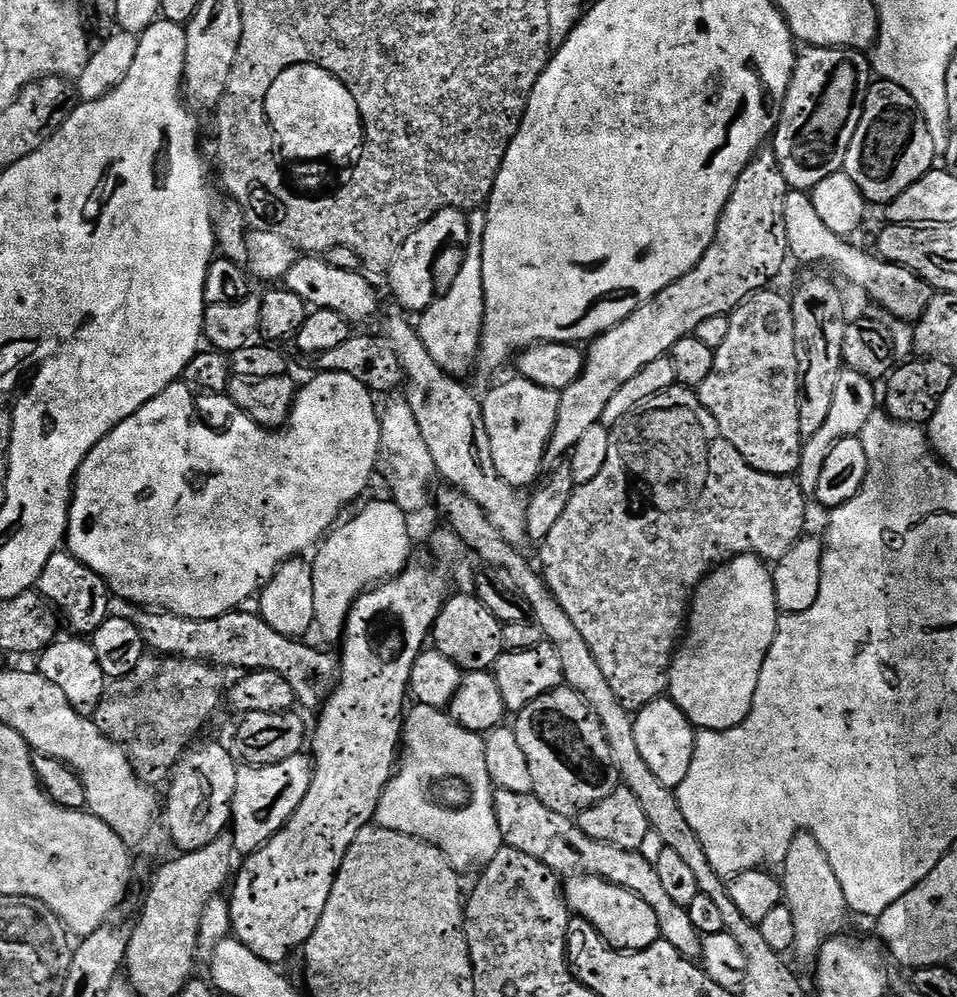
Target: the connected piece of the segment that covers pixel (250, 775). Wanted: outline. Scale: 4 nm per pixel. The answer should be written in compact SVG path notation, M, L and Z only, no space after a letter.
M301 754L294 758L286 758L273 764L257 764L255 766L240 766L236 770L236 785L232 799L232 818L230 831L232 846L241 857L253 856L259 848L302 806L302 798L306 798L306 790L310 790L314 761L311 755Z

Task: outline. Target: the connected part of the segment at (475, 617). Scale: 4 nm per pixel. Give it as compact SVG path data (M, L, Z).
M449 595L432 627L431 643L450 662L460 667L461 672L487 672L495 669L498 658L504 651L504 625L474 595Z

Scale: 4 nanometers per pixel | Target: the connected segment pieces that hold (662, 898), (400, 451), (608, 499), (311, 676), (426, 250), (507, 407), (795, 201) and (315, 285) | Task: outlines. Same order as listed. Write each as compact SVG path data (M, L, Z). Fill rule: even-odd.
M497 791L495 798L498 830L507 847L522 850L522 854L530 854L530 858L538 858L538 862L550 866L550 870L561 877L571 878L577 874L600 876L614 886L622 886L638 894L638 898L642 898L642 902L654 910L654 918L658 918L660 939L670 942L670 946L674 946L674 950L678 950L678 954L686 959L693 962L700 960L704 945L700 931L694 922L690 922L687 908L679 907L678 902L674 902L663 888L656 865L650 863L639 850L624 850L610 846L610 842L598 842L582 834L573 817L554 814L550 806L534 795Z
M396 394L385 399L380 412L380 452L382 464L388 467L388 484L393 488L391 497L404 512L415 514L429 503L430 492L428 490L432 484L432 479L437 479L438 473L434 466L434 458L430 458L430 450L426 447L426 442L422 442L422 433L418 431L418 421L414 419L414 410L410 410L407 399L403 395Z
M673 386L628 409L618 423L611 425L610 450L602 471L592 481L576 485L561 520L539 545L538 568L548 588L558 598L562 610L570 614L570 622L574 622L582 638L586 638L586 646L590 646L590 654L594 654L602 674L606 674L606 682L610 682L614 694L618 694L618 702L622 702L622 706L635 714L667 693L672 658L686 628L692 597L705 576L734 556L758 556L765 562L780 561L805 535L804 519L808 516L808 500L809 497L802 491L795 476L775 476L754 470L754 466L750 466L746 458L742 458L742 454L730 446L730 442L726 442L722 430L718 430L718 422L714 422L714 414L702 406L699 395L693 389Z
M144 610L141 616L135 617L138 630L142 634L145 645L153 653L159 654L164 658L175 658L178 660L199 660L205 664L214 664L225 670L232 667L244 668L240 670L259 670L268 668L272 672L280 672L286 682L290 682L290 688L296 695L296 703L302 709L319 709L327 700L329 694L336 689L336 683L340 681L340 661L335 655L323 652L320 648L311 648L299 639L291 636L283 636L274 630L255 612L244 612L248 610L237 610L227 612L218 618L186 618L173 612L163 610Z
M444 208L430 222L418 226L410 238L402 246L402 250L396 255L396 261L386 273L388 284L396 295L396 300L401 309L408 314L419 314L432 305L432 301L438 295L438 287L432 281L432 275L436 272L436 259L444 252L447 244L463 245L468 239L468 218L459 208Z
M513 378L483 393L482 403L486 434L490 434L490 454L494 454L498 474L517 490L531 489L545 471L548 443L558 422L560 393Z
M796 189L789 191L785 205L787 246L791 257L802 262L826 262L840 268L841 274L856 287L866 290L869 296L903 321L919 319L932 300L933 289L920 276L897 264L883 261L850 244L843 236L834 234L818 215L809 193Z
M304 254L297 258L294 266L290 266L282 284L298 294L298 298L305 300L312 308L334 310L349 322L357 322L356 320L368 320L376 311L381 311L380 300L367 278L369 279L363 271L338 270L338 266L330 266L326 258L316 254Z

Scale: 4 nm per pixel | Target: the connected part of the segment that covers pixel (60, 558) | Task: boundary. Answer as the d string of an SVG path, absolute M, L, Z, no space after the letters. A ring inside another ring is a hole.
M67 550L55 552L50 562L42 566L38 591L60 613L69 633L91 634L96 632L98 626L102 626L102 622L110 615L110 609L108 609L110 593L107 582L98 574L94 574L90 566L83 564L79 558Z

